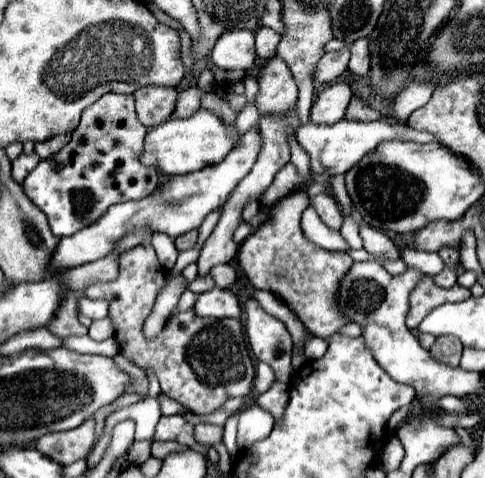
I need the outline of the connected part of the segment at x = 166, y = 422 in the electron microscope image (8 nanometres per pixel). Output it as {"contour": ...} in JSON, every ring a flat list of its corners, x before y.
{"contour":[[172,415,172,417,162,417,156,425,156,433,152,441,176,441,186,447,194,447,194,425,182,417,182,415]]}

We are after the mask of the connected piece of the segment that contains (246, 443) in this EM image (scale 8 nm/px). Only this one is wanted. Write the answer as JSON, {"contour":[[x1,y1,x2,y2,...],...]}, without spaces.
{"contour":[[250,405,244,411,240,411,240,421,238,421,238,447,248,449,252,443,264,439,274,427,274,419,270,413,262,411,258,405]]}

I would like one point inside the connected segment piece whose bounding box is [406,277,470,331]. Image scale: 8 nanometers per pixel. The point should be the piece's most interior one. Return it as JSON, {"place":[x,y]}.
{"place":[427,296]}

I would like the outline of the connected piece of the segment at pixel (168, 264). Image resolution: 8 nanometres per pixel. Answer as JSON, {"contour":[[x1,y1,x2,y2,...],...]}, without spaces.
{"contour":[[152,235,152,247,156,249,160,265,164,269,172,269,178,257,178,249,174,247,174,241,168,235]]}

